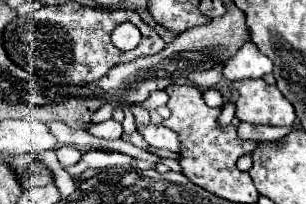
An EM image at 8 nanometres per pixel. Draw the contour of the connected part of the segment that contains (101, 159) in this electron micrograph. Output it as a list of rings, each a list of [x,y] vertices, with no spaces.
[[[91,150],[91,152],[83,154],[83,158],[81,158],[75,166],[65,168],[65,170],[71,174],[73,182],[77,184],[79,176],[81,176],[87,168],[107,168],[107,166],[119,168],[119,166],[131,166],[133,160],[135,160],[135,158],[131,158],[131,156],[127,156],[127,154],[121,154],[121,152],[119,152],[119,154],[105,154],[105,152],[101,152],[101,150]]]

